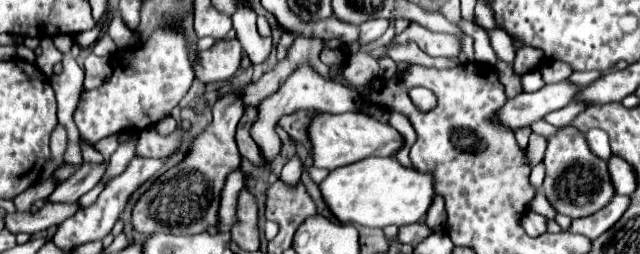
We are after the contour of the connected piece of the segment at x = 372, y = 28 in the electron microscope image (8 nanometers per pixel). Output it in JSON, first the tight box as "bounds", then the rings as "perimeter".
{"bounds":[360,20,388,46],"perimeter":[[[370,20],[364,26],[360,26],[360,46],[366,46],[374,40],[378,40],[388,28],[388,20]]]}

